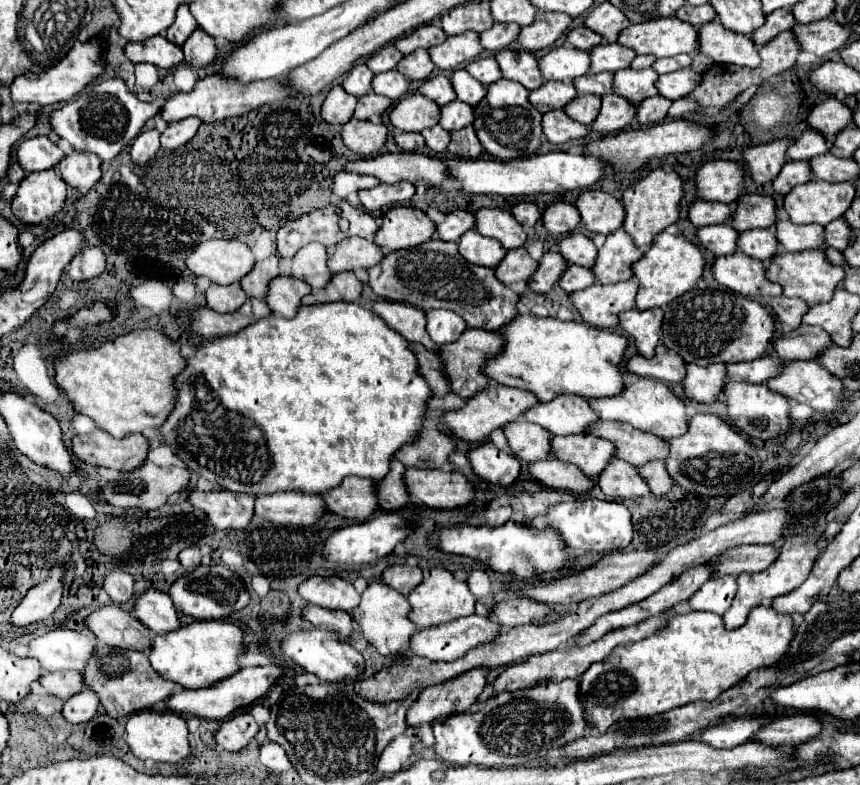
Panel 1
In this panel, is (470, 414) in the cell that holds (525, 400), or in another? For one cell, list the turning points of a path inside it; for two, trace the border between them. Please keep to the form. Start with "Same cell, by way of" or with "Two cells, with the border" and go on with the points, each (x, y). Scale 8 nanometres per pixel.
Same cell, by way of (510, 392), (475, 416)

